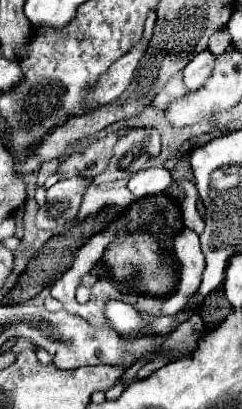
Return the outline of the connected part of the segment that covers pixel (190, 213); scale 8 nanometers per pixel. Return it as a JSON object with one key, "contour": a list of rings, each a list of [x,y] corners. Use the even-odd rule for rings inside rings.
{"contour":[[[179,181],[178,184],[185,189],[185,201],[183,201],[183,221],[185,227],[197,227],[197,233],[205,229],[205,221],[201,219],[197,211],[197,189],[191,181]]]}

